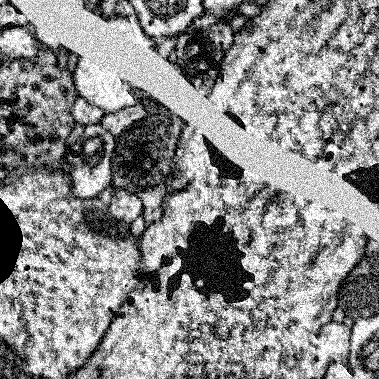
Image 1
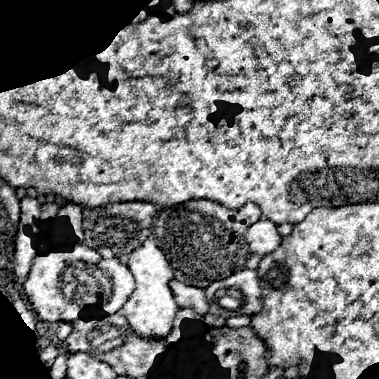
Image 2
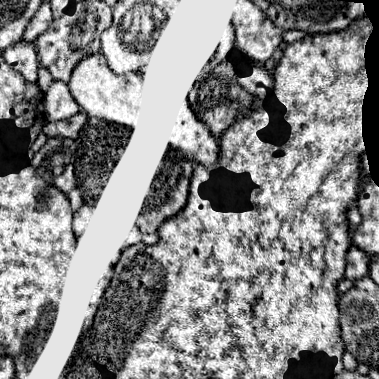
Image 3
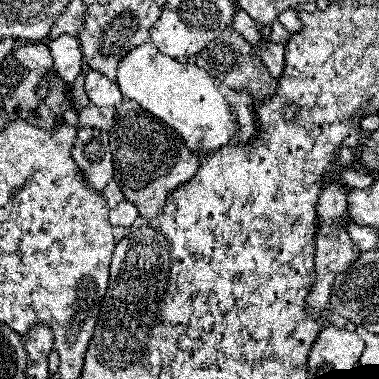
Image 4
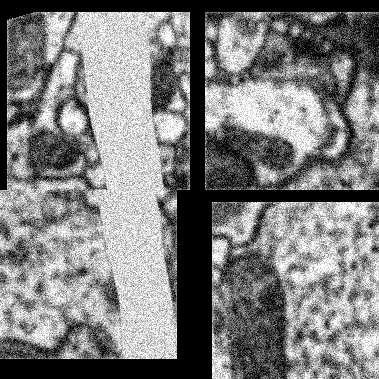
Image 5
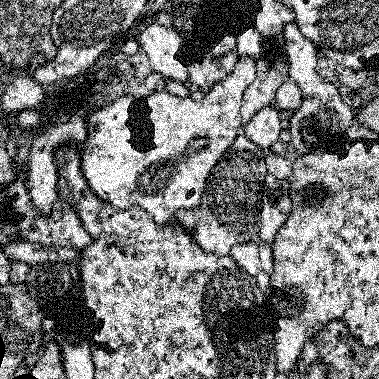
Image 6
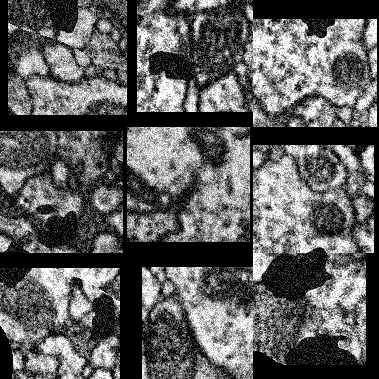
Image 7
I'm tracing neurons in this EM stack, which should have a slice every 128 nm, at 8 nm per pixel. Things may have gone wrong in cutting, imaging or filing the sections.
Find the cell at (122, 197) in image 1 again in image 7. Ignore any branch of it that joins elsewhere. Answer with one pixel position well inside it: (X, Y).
(259, 265)

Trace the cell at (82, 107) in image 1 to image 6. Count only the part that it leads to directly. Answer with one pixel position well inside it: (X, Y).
(263, 129)

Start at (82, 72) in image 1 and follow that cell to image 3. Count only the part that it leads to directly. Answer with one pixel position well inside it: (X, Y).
(131, 101)

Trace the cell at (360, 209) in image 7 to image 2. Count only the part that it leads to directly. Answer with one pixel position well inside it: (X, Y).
(194, 297)

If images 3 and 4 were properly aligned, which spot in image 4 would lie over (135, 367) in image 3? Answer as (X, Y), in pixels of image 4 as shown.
(153, 340)

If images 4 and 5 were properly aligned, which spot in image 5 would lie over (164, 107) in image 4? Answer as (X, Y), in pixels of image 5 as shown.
(234, 125)

